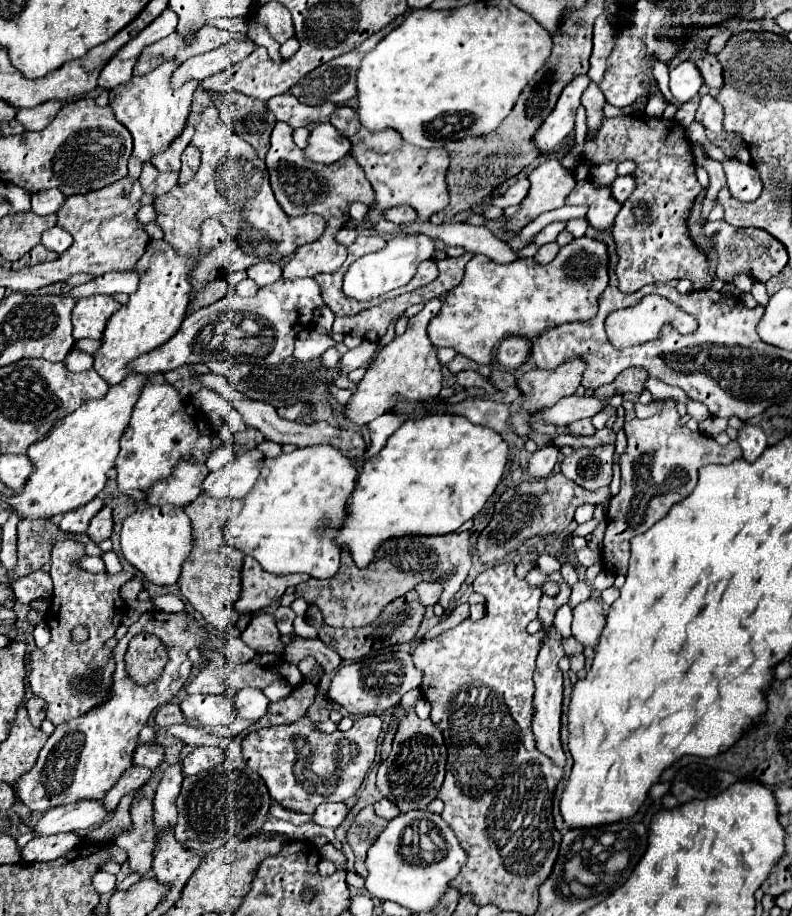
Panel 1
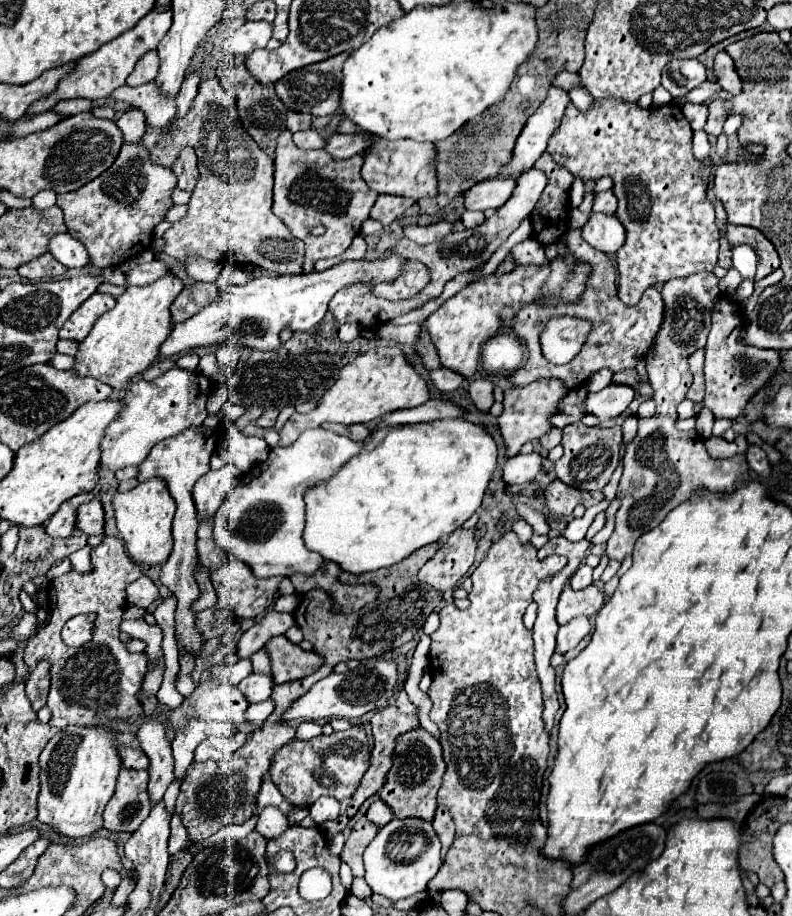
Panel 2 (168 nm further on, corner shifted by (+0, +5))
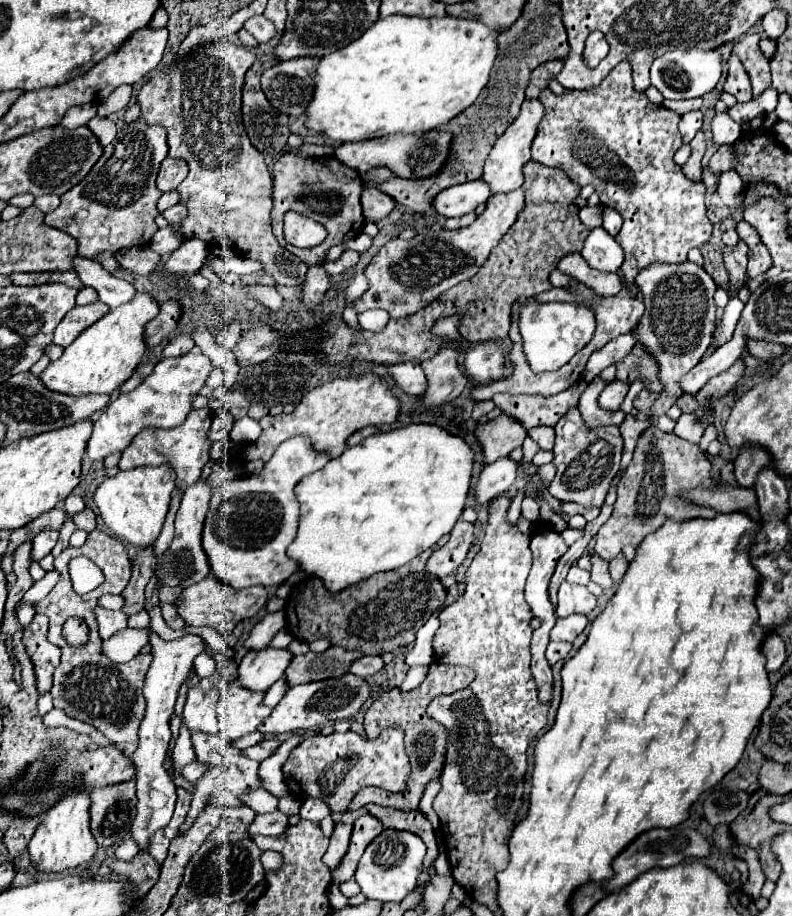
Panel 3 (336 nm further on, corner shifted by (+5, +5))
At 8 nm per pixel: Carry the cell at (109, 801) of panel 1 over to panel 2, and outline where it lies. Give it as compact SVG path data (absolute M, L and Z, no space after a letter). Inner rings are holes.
M120 770L116 792L104 810L104 828L112 834L132 834L148 816L148 770Z

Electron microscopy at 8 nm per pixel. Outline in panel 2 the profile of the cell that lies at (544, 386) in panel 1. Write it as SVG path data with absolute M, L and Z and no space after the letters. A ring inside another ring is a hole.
M554 378L536 380L536 382L532 382L532 386L524 386L524 388L506 388L504 390L504 410L498 416L498 428L504 438L508 458L516 456L524 442L542 438L552 428L550 416L556 414L556 402L560 402L560 398L564 398L564 392L568 392L568 390L564 390L562 382L556 382Z

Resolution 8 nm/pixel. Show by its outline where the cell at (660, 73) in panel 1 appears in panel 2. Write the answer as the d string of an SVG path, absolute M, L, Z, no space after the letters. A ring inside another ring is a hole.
M705 80L698 88L691 90L686 94L686 101L691 103L703 103L715 93L721 91L721 87L717 82Z

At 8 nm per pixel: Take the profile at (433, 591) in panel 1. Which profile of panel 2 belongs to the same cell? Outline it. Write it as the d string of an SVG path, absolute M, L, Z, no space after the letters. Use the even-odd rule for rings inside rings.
M458 528L456 532L444 538L434 558L430 558L420 568L418 578L434 586L436 590L444 592L448 588L454 588L460 582L460 578L474 564L474 556L476 556L474 528L470 530Z

